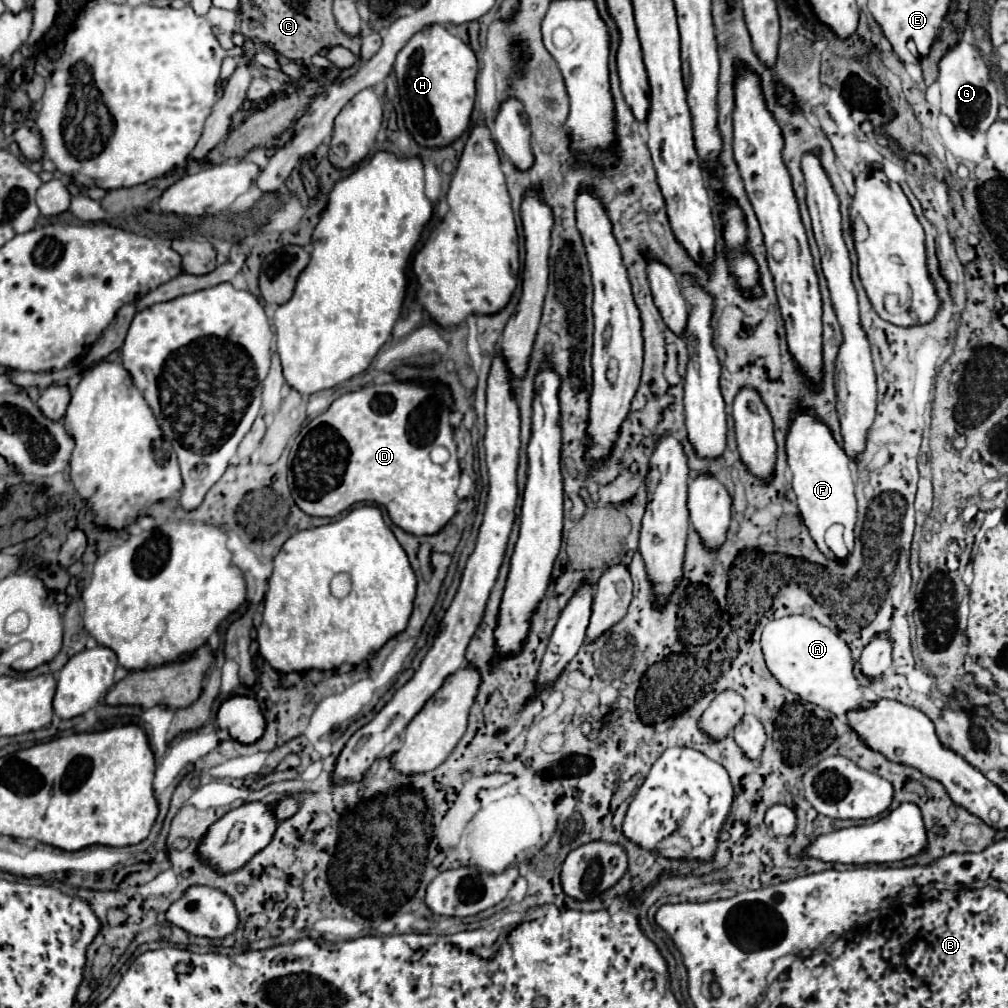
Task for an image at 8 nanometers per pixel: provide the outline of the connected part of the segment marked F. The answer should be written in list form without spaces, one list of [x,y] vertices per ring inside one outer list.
[[[795,409],[787,429],[787,463],[793,473],[793,491],[797,495],[799,513],[815,539],[817,547],[827,555],[833,557],[825,543],[825,531],[841,523],[845,527],[845,543],[849,551],[853,549],[853,527],[857,521],[857,503],[853,493],[853,477],[851,477],[851,459],[845,449],[835,441],[831,429],[817,417],[805,415],[803,409]]]

